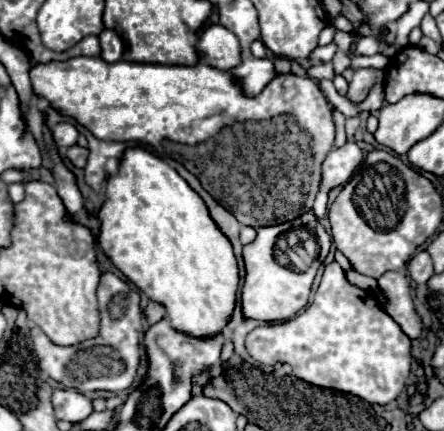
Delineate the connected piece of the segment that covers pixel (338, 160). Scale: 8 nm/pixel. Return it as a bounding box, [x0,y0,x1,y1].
[313,143,363,221]

